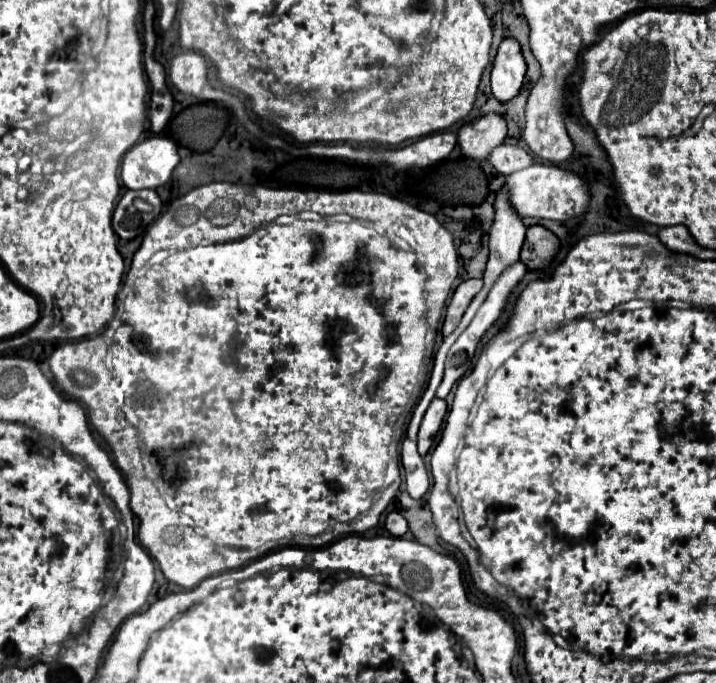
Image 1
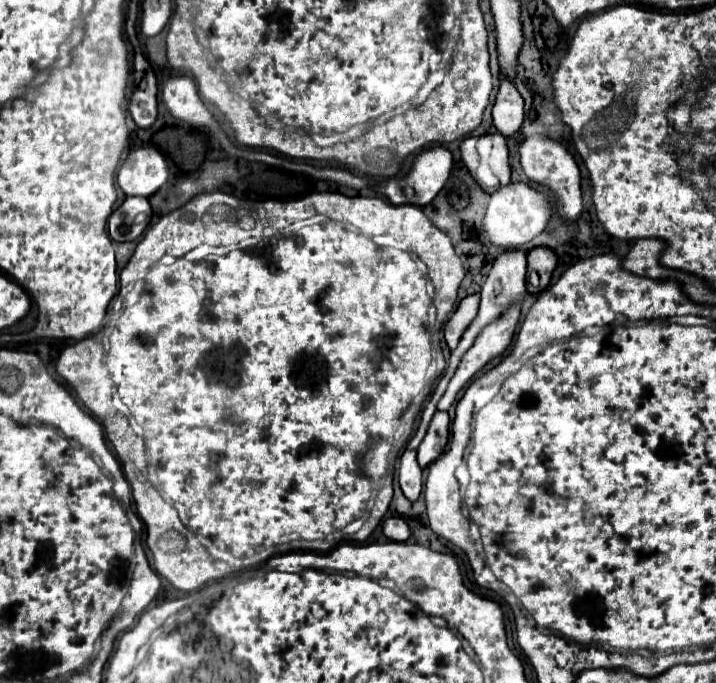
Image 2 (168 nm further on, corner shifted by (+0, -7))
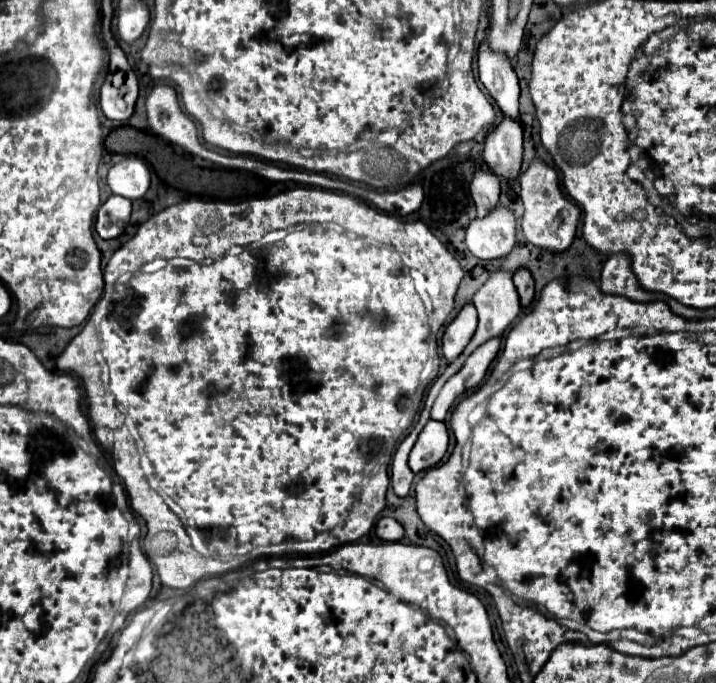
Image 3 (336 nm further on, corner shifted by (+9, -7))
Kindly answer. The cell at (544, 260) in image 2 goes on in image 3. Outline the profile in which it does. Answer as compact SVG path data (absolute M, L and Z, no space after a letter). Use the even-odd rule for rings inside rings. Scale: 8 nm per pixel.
M519 269L517 273L513 273L513 283L517 287L517 293L519 293L519 299L521 299L521 307L529 307L531 301L533 301L533 277L527 269Z

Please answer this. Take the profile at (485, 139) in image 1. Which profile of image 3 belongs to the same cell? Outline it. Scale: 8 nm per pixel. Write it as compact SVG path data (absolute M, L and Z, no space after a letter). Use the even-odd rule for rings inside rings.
M479 169L471 183L471 195L477 205L477 217L487 217L489 211L493 211L499 203L501 183L487 169Z

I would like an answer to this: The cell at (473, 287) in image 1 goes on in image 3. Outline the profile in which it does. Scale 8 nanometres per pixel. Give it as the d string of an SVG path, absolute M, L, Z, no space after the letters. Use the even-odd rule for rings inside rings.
M469 303L459 311L459 315L453 319L453 323L447 325L447 329L445 329L443 355L445 355L447 363L453 363L463 353L463 347L467 347L467 343L471 341L475 327L477 327L477 311Z

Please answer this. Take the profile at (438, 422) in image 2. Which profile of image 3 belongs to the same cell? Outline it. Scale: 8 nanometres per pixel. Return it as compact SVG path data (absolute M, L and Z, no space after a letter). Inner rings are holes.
M429 421L427 427L419 433L419 439L409 455L409 467L413 473L435 467L447 453L449 433L447 427L439 421Z

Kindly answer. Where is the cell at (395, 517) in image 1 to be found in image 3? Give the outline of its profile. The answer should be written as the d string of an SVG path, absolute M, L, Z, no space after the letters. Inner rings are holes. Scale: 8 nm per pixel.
M383 517L383 519L377 521L375 533L377 533L377 537L383 539L383 541L401 541L401 537L403 537L405 531L403 531L403 527L401 527L395 519Z

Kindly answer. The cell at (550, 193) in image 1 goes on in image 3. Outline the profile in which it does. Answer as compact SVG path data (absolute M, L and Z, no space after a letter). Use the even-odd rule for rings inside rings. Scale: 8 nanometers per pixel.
M499 205L485 219L469 223L465 243L479 259L497 259L507 255L515 245L515 215Z

